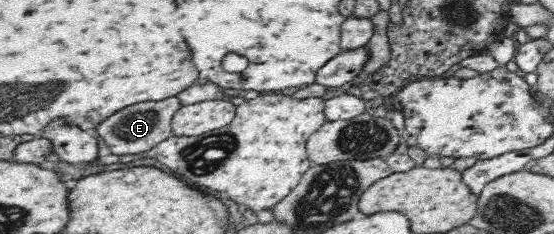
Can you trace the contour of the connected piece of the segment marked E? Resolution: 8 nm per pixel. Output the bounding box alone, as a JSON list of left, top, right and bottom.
[95,97,182,155]

